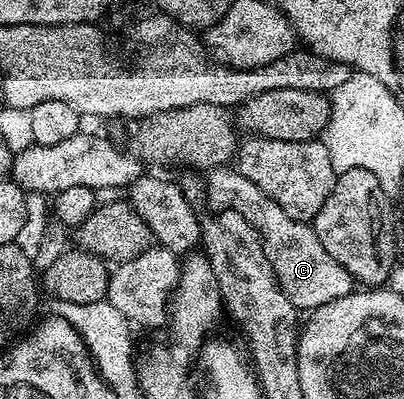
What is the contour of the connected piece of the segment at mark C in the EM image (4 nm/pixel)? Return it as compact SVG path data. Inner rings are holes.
M224 166L206 173L205 196L216 205L216 209L232 208L237 210L259 231L265 250L265 258L281 286L281 290L300 310L314 310L333 302L337 298L345 298L356 291L357 281L341 266L341 262L333 262L329 258L329 250L321 246L321 238L317 238L314 227L308 221L294 220L273 202L249 178L245 178L234 167Z

